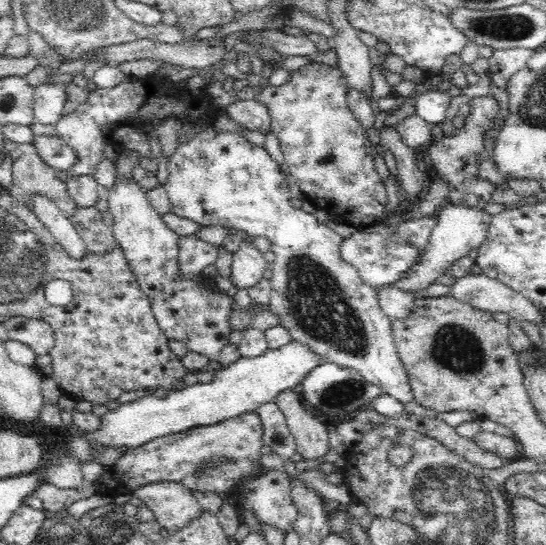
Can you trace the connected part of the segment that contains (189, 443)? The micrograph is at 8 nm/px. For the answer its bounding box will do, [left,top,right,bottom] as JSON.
[33,411,263,513]

